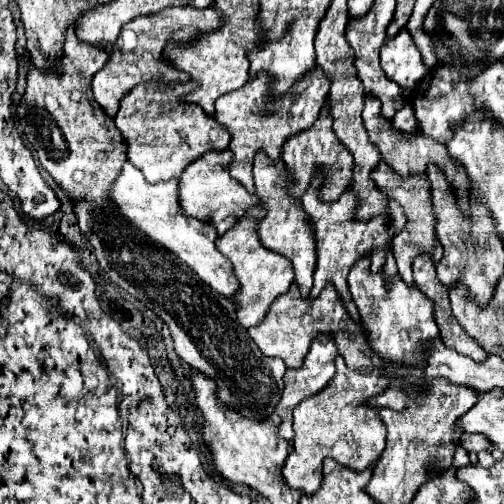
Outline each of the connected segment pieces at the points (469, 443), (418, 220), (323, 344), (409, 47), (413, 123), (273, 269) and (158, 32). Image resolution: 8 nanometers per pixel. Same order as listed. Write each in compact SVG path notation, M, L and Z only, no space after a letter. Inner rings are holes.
M468 432L462 434L460 444L462 444L466 450L474 450L474 452L480 452L480 450L484 450L484 448L486 448L486 450L490 448L488 438L484 438L484 436L480 436L480 434L476 434L476 436L468 436Z
M380 162L378 168L372 172L372 180L376 182L378 190L382 190L390 200L396 200L402 210L404 210L404 216L406 216L406 224L404 224L404 230L394 234L392 238L392 250L394 250L394 258L396 258L396 266L398 266L398 272L400 272L400 278L412 286L414 280L412 280L412 260L424 252L430 252L432 260L438 262L438 258L442 258L442 244L436 240L436 234L434 234L434 216L432 216L432 206L430 206L430 184L428 184L428 178L426 176L408 176L408 178L400 178L396 174L392 174L392 170Z
M318 336L314 340L314 344L310 346L310 352L306 356L306 362L304 362L304 368L302 370L288 370L284 374L284 392L282 392L282 398L280 402L276 404L276 414L282 418L282 424L280 424L280 436L284 440L292 440L294 436L294 428L292 428L292 410L296 406L296 402L302 402L304 398L320 392L328 382L330 378L334 376L334 358L336 358L336 346L334 342L328 338L328 336Z
M406 28L384 42L380 50L380 66L390 80L410 90L428 74L422 54Z
M407 104L399 110L392 119L395 129L405 133L415 133L418 131L418 121L416 120L412 105Z
M252 206L248 208L248 212L238 220L236 226L232 226L224 236L220 236L216 240L216 248L226 254L226 258L232 262L234 266L234 276L240 284L240 288L236 290L236 294L232 294L232 302L238 308L238 320L244 324L244 328L256 326L264 320L264 316L268 314L270 304L284 292L288 292L292 280L294 280L294 272L292 272L292 264L274 252L268 252L262 244L260 238L256 234L256 220L260 220L264 216L264 210L260 206Z
M166 8L164 12L158 12L156 16L144 16L140 20L132 20L132 24L128 24L128 28L134 30L136 44L134 44L132 50L122 50L120 44L114 44L114 50L112 50L108 62L92 78L94 100L104 108L104 112L110 118L114 118L116 112L118 112L120 98L126 92L130 92L134 86L138 86L138 84L142 84L146 80L156 80L156 82L163 84L189 81L190 76L188 74L176 70L176 68L164 62L164 58L162 58L164 46L166 46L168 40L190 42L200 32L212 32L214 28L222 26L220 18L222 18L222 14L218 10L212 10L212 8L206 8L206 10L198 10L198 8Z

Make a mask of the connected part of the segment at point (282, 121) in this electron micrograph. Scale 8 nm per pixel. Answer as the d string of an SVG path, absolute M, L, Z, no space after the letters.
M320 68L312 70L304 76L298 84L294 84L288 94L284 94L280 100L270 100L268 94L268 80L266 76L258 76L254 82L242 86L240 90L232 94L224 94L216 100L216 112L214 118L218 124L224 124L230 134L230 146L234 158L230 162L230 176L238 180L248 192L254 192L254 180L252 180L252 160L256 152L264 152L270 160L280 160L280 152L284 142L298 132L308 130L324 106L328 94L328 78Z

